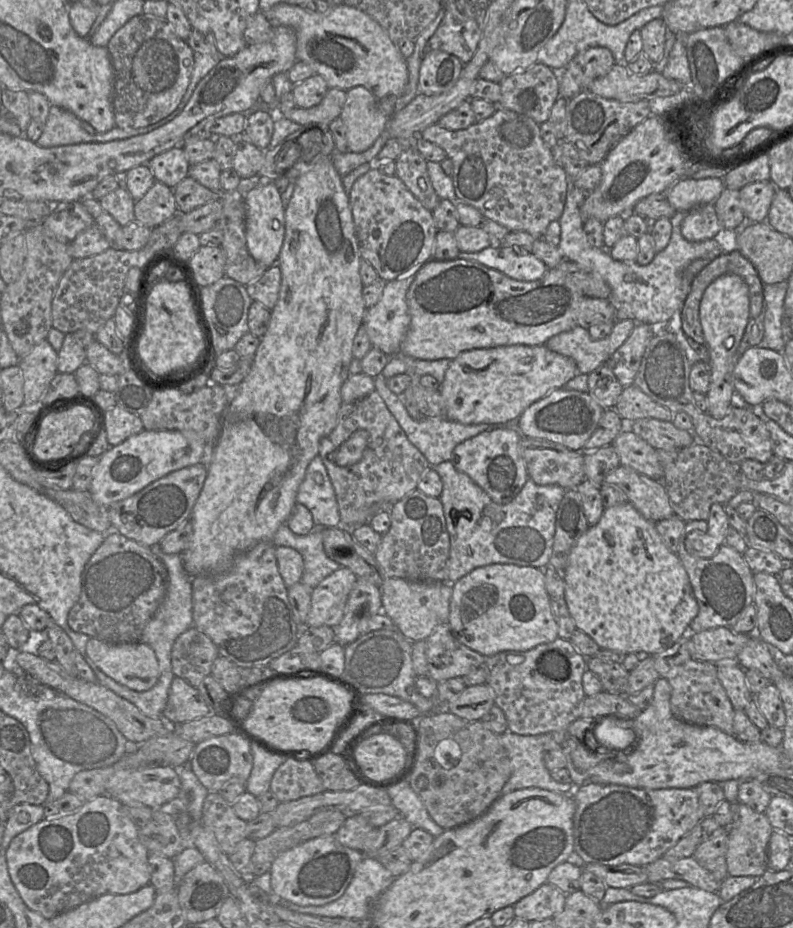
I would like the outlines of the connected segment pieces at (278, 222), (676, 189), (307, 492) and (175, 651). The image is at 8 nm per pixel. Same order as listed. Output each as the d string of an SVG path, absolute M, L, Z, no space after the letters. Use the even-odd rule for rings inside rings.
M273 181L256 183L243 197L245 205L245 235L250 255L262 266L269 268L276 264L285 235L285 207L281 193Z
M682 177L667 190L667 198L676 211L689 212L704 204L714 203L724 189L722 178Z
M320 456L309 463L299 486L296 503L306 506L316 528L342 526L335 491Z
M192 626L180 634L171 651L171 667L174 676L187 681L197 688L208 675L219 656L213 641Z

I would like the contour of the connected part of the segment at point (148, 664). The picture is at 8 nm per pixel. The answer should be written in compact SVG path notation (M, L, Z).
M90 637L86 644L86 654L105 675L131 690L148 691L159 679L159 664L155 652L143 642L108 643Z

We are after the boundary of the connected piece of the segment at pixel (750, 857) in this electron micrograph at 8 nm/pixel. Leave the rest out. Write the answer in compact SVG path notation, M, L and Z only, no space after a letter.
M738 803L739 821L728 829L726 864L729 876L761 877L767 870L768 846L774 828L764 813Z

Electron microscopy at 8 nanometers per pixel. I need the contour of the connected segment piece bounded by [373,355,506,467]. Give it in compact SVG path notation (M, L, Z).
M400 355L392 356L382 370L381 374L373 378L375 391L381 396L387 408L405 432L409 441L426 457L432 467L441 462L450 461L453 456L454 448L461 442L468 440L484 431L506 426L494 424L465 425L451 421L445 417L427 417L423 420L413 419L407 412L402 397L397 396L390 391L386 384L386 379L403 373L407 373L407 367L402 357Z

